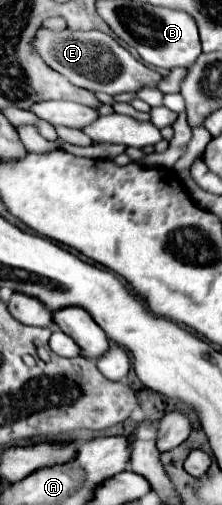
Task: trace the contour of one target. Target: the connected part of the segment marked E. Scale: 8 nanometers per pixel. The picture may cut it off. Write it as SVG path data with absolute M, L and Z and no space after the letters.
M41 25L33 37L33 51L49 65L53 71L61 73L73 85L87 91L103 91L109 95L139 91L143 87L157 87L161 75L143 63L139 63L125 47L121 47L111 35L103 31L73 31L69 27L53 31Z

